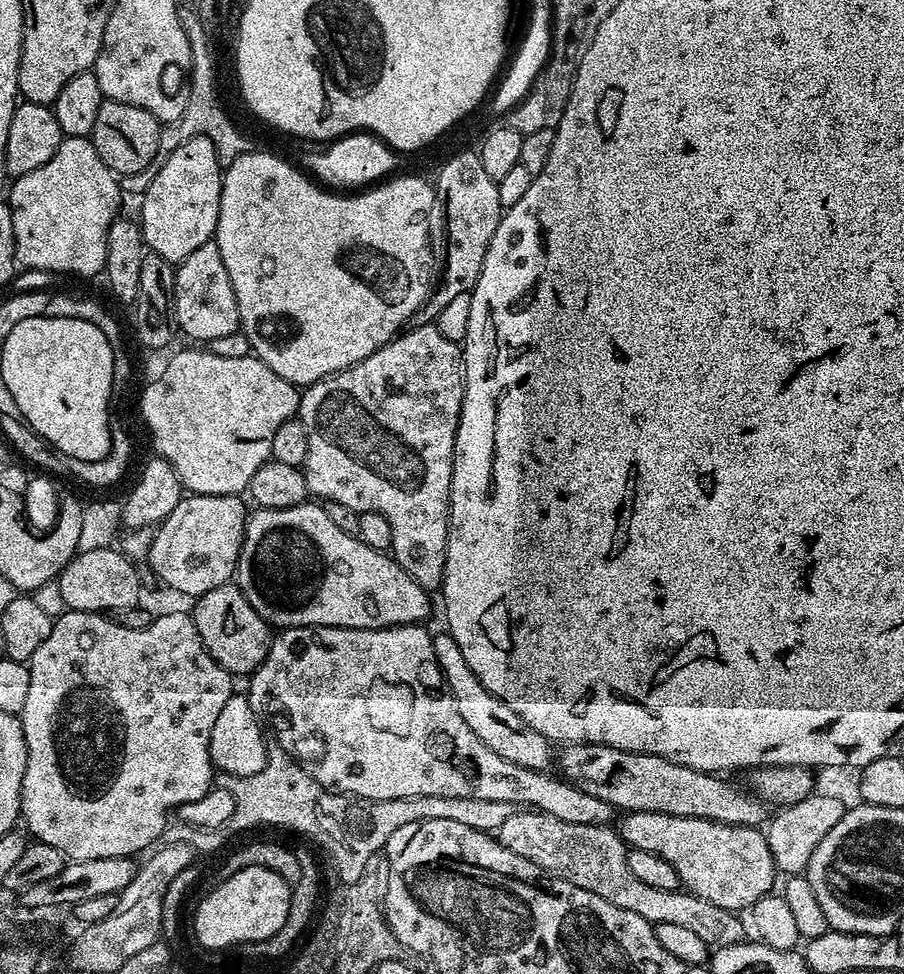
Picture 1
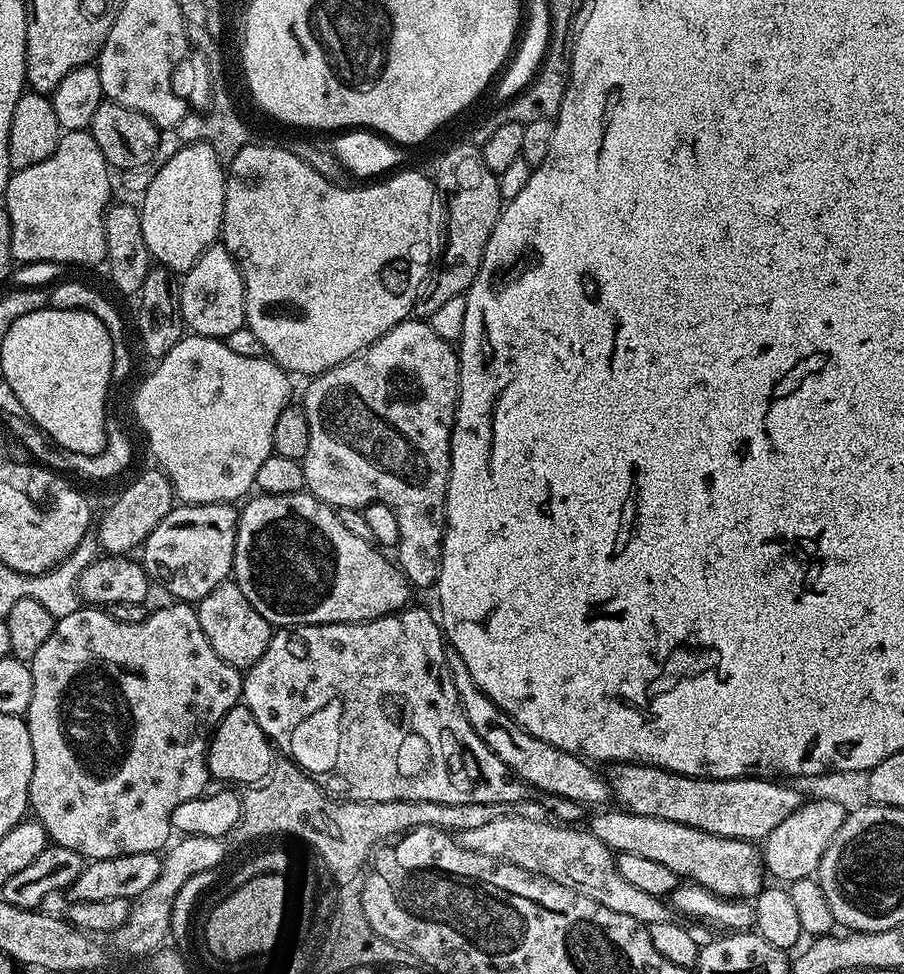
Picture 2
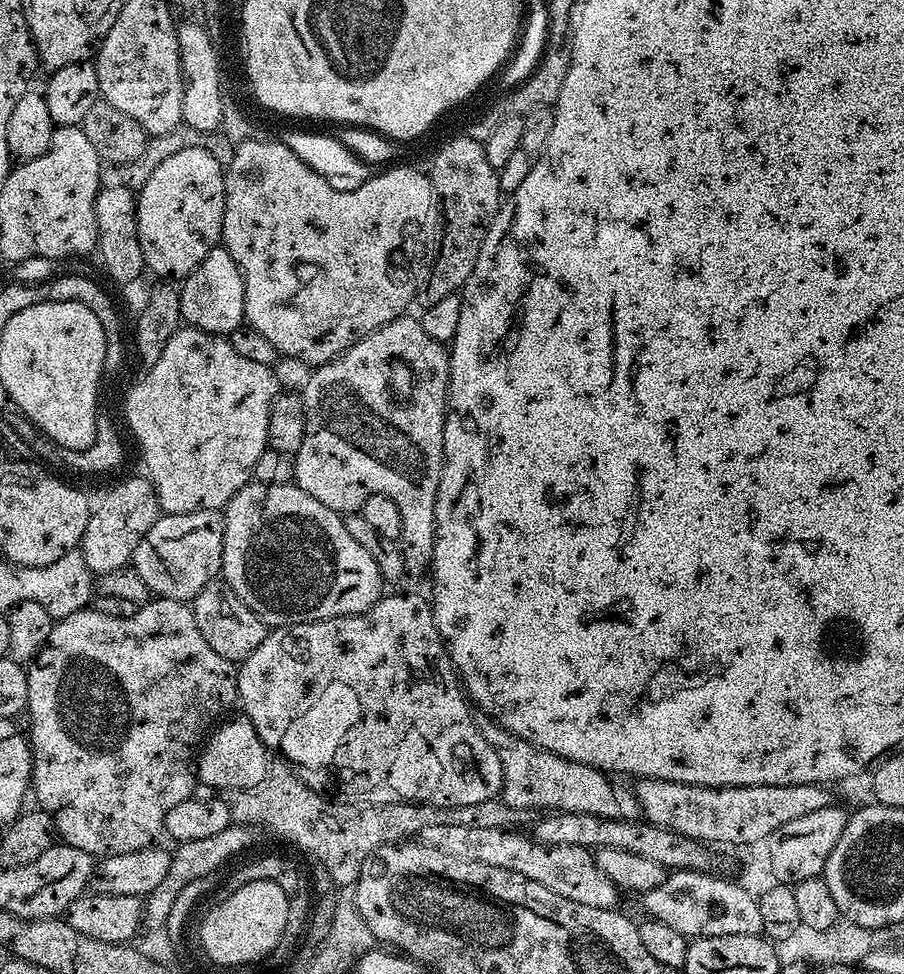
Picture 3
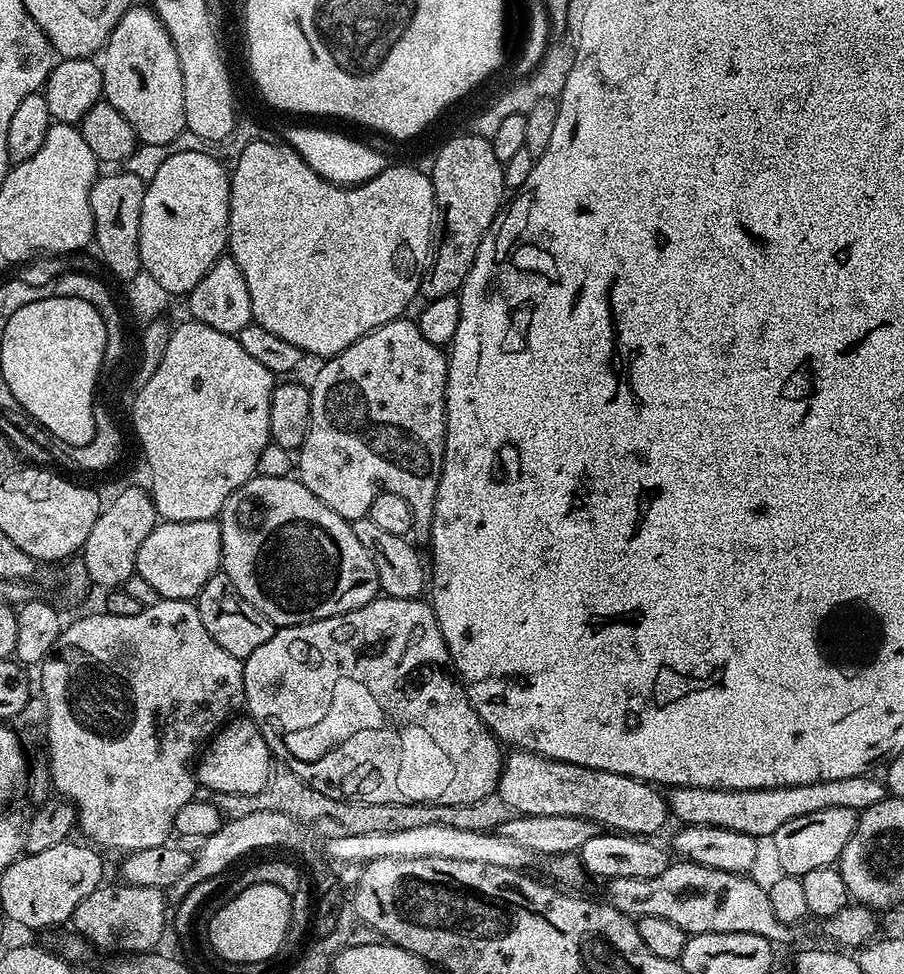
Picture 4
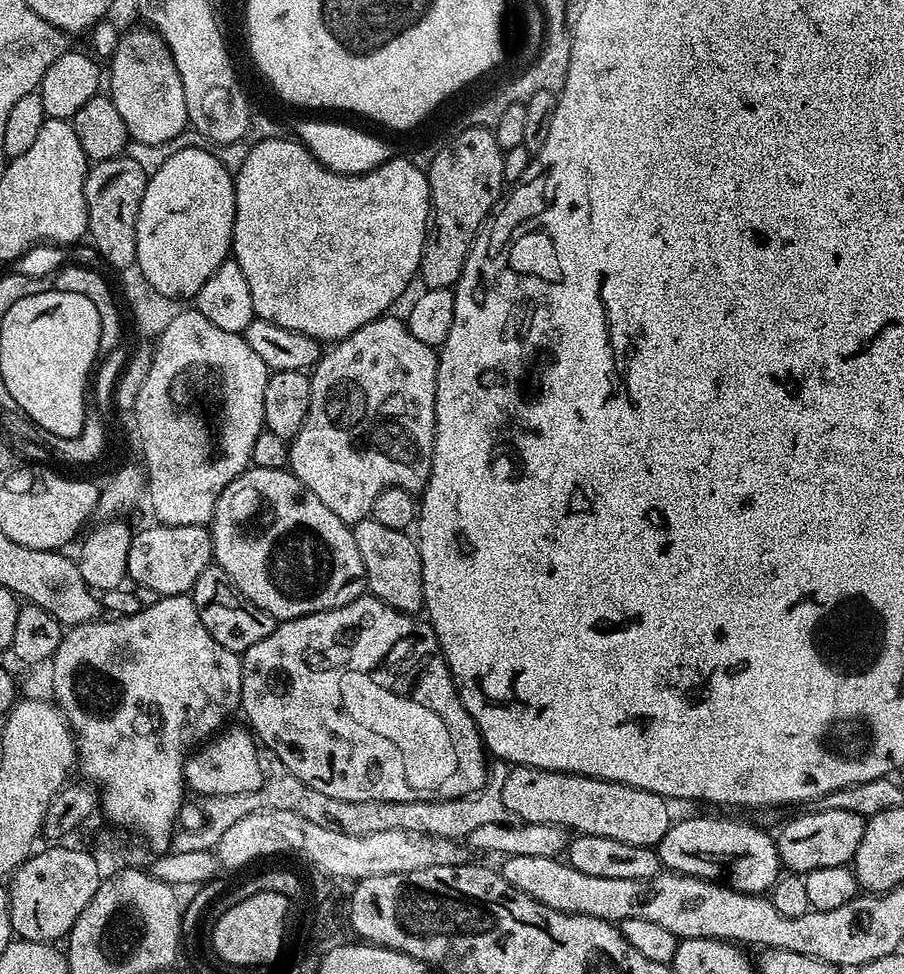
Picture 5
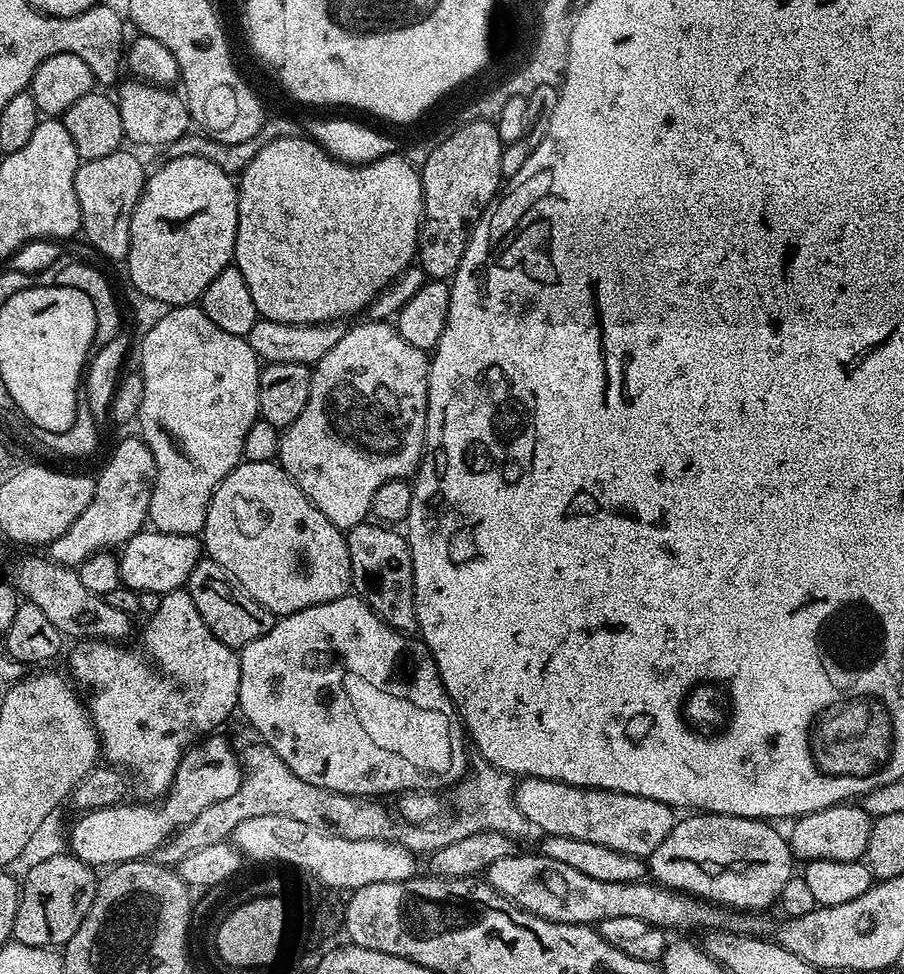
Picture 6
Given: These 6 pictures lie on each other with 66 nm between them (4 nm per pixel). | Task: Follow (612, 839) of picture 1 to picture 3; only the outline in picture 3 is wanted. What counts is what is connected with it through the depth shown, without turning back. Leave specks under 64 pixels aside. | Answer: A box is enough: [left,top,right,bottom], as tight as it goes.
[422,824,616,908]

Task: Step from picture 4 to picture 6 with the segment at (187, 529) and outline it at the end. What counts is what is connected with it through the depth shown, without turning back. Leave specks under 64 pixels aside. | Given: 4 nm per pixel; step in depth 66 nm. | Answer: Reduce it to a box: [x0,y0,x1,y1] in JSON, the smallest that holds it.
[118,530,202,592]

